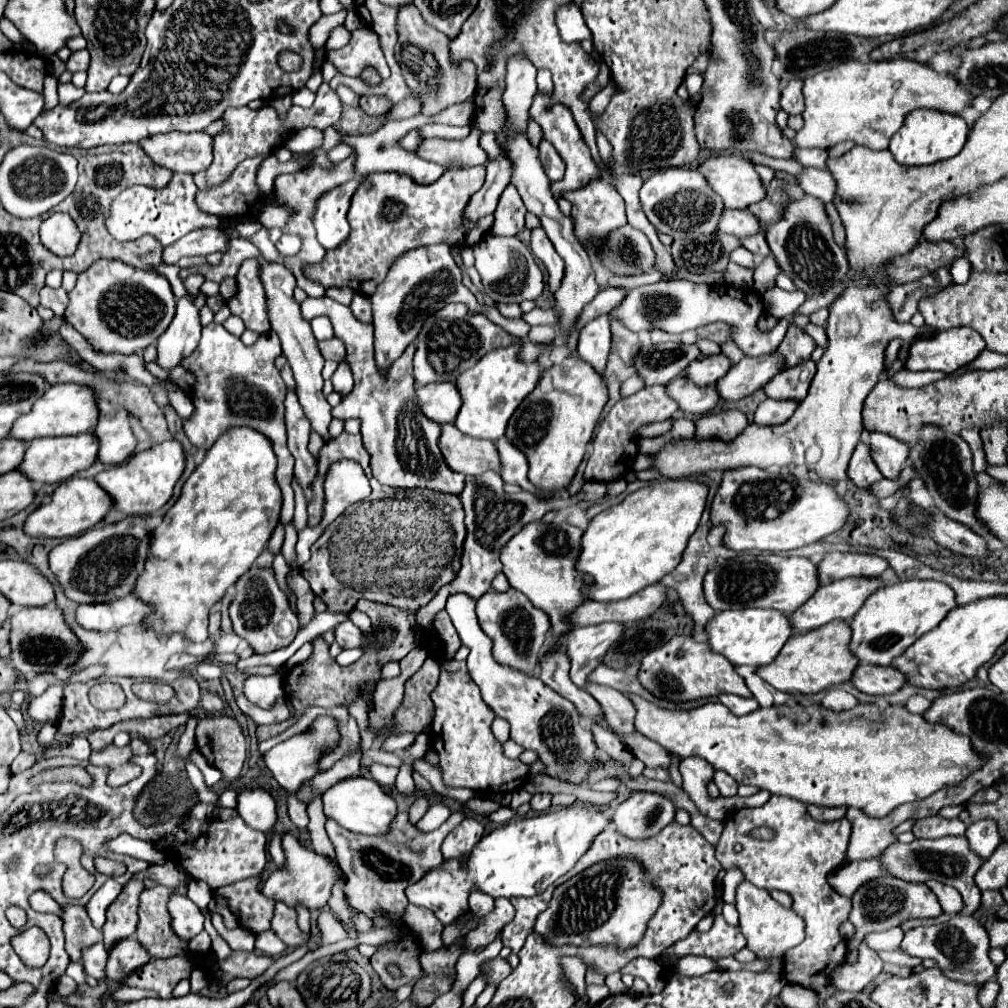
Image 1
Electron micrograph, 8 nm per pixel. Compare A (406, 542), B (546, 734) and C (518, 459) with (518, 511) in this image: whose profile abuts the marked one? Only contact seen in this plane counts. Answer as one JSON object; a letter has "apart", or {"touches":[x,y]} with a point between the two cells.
{"A":{"touches":[461,555]},"B":{"touches":[462,593]},"C":{"touches":[529,492]}}

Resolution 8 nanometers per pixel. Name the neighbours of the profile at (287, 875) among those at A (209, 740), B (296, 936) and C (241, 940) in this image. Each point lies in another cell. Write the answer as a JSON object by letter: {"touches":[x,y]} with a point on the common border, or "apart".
{"A":"apart","B":{"touches":[286,904]},"C":"apart"}

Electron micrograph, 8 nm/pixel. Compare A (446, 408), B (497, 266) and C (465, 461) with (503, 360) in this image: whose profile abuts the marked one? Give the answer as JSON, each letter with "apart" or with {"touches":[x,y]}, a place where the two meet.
{"A":{"touches":[461,400]},"B":"apart","C":{"touches":[471,436]}}

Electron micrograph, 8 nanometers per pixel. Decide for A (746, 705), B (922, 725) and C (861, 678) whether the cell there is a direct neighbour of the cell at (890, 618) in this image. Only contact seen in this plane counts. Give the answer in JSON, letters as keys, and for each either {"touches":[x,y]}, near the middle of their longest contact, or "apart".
{"A":"apart","B":"apart","C":{"touches":[875,664]}}

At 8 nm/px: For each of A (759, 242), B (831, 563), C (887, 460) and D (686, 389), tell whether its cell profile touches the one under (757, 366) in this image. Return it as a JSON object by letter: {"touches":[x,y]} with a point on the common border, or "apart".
{"A":"apart","B":"apart","C":"apart","D":{"touches":[719,393]}}

